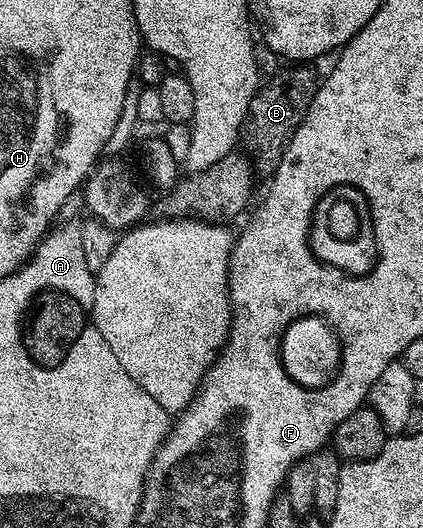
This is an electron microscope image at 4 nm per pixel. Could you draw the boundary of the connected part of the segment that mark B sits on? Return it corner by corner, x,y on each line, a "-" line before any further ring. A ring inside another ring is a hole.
289,65
286,71
278,73
274,79
269,79
258,86
255,97
247,109
247,118
243,128
243,147
251,153
253,169
258,176
272,176
277,170
279,161
291,145
291,137
295,137
295,129
303,121
307,109
313,100
313,94
319,86
319,75
312,71
309,65

